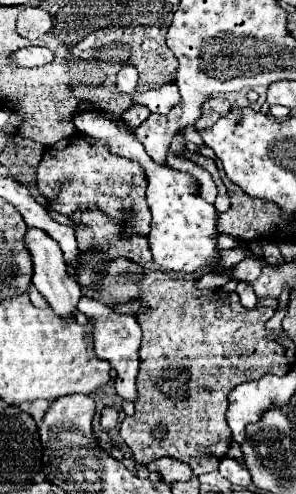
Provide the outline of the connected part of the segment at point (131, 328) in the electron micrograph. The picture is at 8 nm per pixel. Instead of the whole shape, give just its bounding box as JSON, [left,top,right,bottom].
[79,296,141,402]

